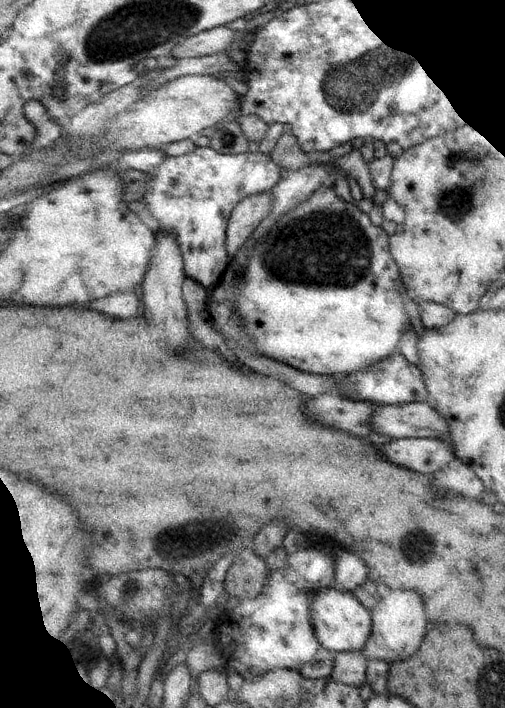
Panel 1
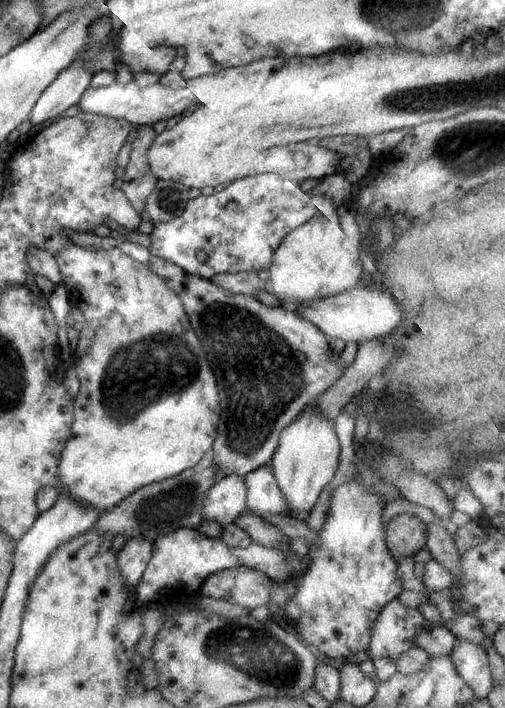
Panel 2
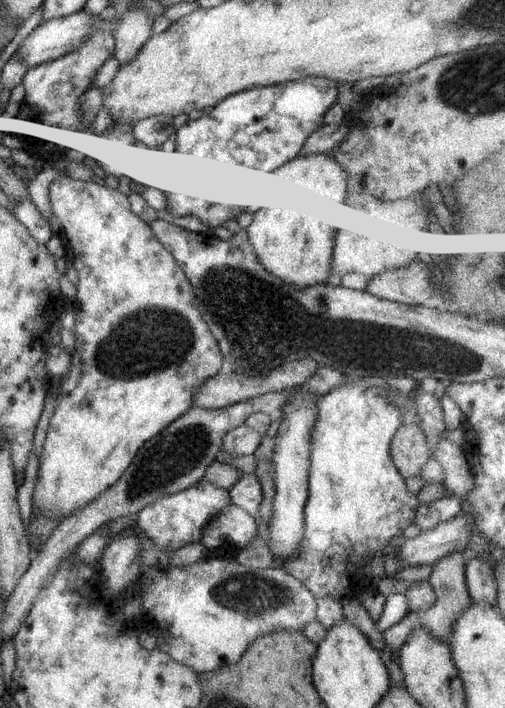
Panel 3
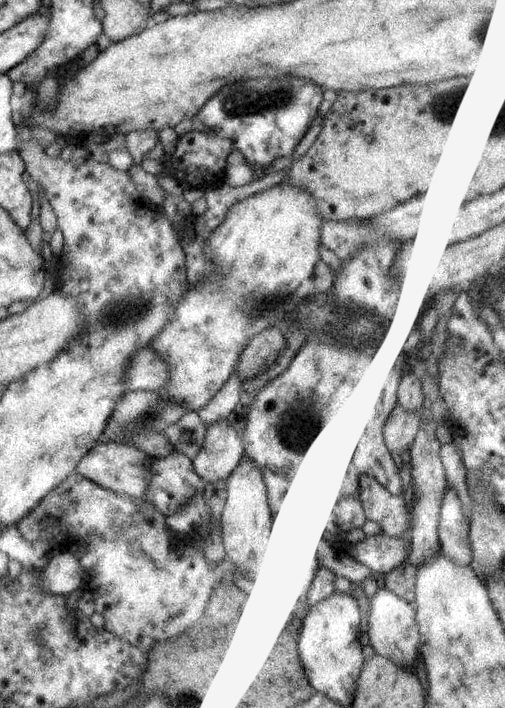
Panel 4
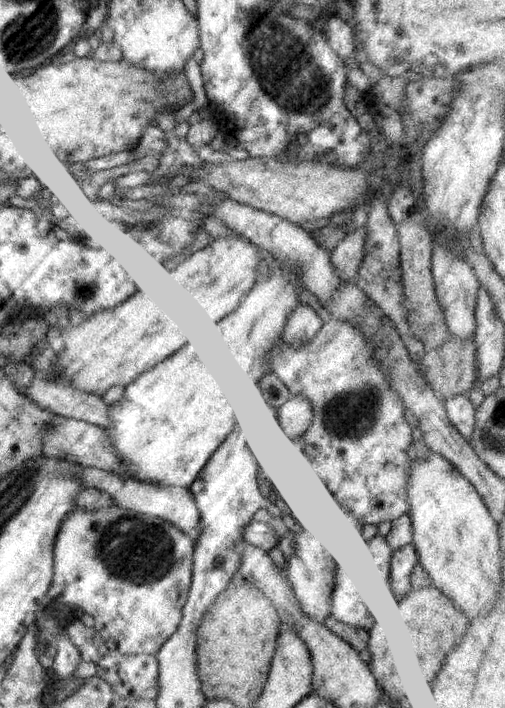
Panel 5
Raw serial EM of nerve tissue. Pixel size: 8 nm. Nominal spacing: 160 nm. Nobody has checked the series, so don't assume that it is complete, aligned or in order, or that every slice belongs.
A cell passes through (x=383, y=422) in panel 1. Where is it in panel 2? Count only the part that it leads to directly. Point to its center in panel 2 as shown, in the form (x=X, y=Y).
(x=227, y=499)

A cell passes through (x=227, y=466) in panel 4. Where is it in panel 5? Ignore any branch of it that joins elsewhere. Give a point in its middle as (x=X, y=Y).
(x=295, y=415)

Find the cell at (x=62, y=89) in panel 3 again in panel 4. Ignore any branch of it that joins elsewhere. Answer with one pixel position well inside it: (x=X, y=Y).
(x=72, y=28)

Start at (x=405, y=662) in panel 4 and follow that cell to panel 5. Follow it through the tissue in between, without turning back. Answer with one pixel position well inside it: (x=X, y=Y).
(x=351, y=604)

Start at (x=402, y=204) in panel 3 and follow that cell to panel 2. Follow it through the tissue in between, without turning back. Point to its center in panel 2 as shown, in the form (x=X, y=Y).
(x=352, y=316)

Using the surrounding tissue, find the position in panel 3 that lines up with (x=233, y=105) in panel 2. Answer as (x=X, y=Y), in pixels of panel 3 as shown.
(x=236, y=47)

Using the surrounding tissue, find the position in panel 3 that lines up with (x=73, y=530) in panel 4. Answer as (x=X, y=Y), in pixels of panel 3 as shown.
(x=112, y=563)

